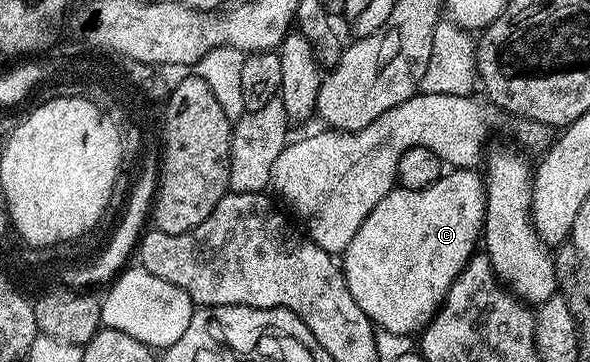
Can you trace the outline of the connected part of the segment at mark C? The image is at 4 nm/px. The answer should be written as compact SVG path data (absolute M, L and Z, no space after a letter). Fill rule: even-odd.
M450 169L422 190L390 190L371 208L367 220L359 224L359 232L355 232L343 255L345 283L351 296L355 296L355 304L367 312L374 327L387 333L416 335L436 316L451 284L455 284L459 272L478 253L484 229L485 180L480 169Z

